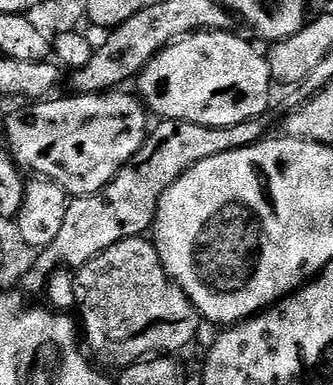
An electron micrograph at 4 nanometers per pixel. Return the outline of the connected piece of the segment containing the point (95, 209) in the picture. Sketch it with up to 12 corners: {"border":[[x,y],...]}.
{"border":[[267,118],[160,119],[66,222],[22,287],[45,290],[110,245],[153,230],[161,197],[198,161],[260,142]]}

